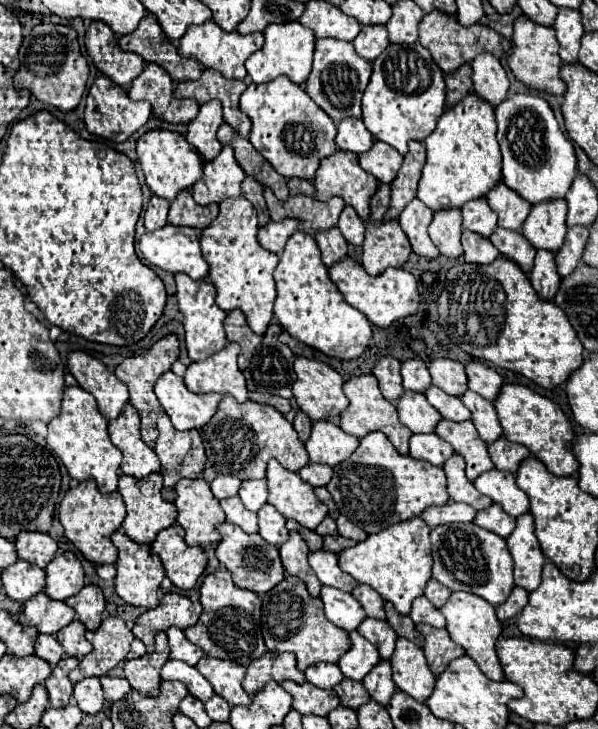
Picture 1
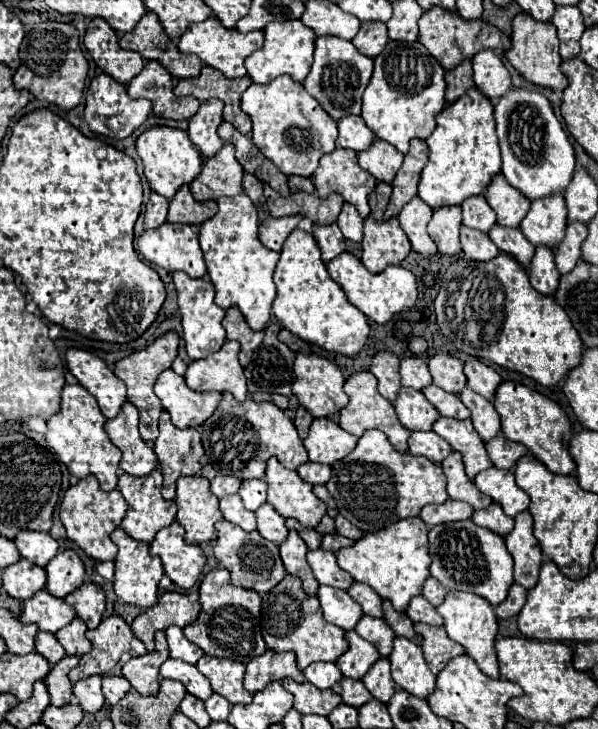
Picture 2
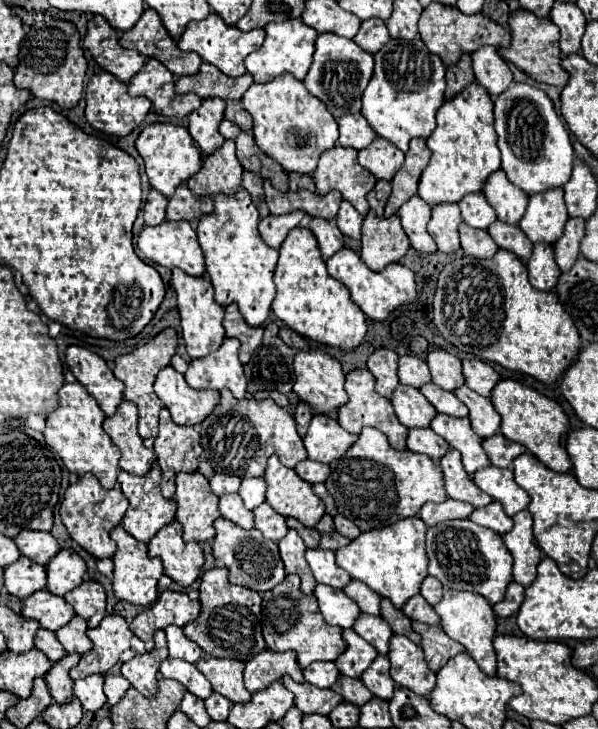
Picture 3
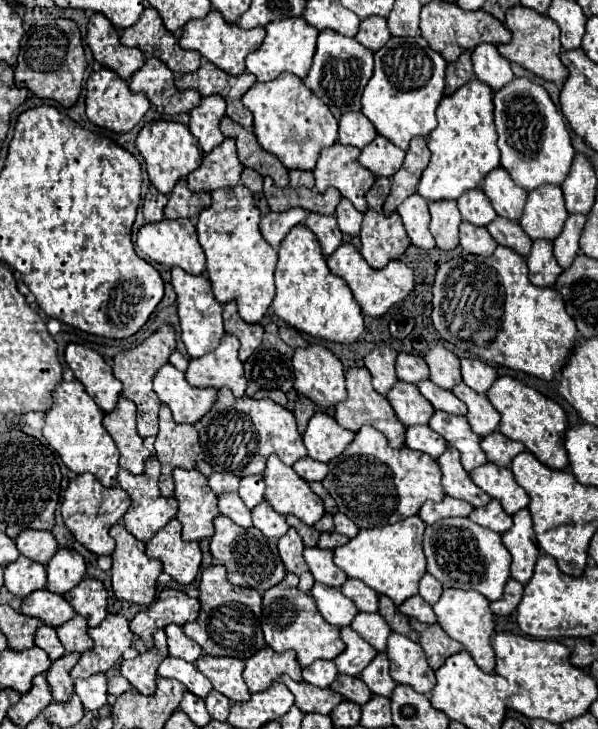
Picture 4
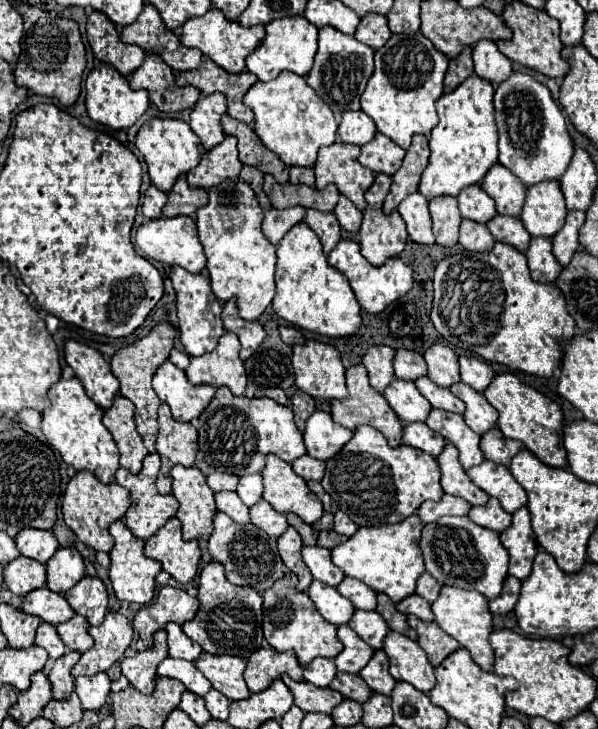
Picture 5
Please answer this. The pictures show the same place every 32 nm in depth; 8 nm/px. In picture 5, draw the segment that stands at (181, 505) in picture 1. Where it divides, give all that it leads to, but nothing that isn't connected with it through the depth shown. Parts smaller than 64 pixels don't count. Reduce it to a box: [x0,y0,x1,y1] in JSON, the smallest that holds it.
[170,464,216,540]

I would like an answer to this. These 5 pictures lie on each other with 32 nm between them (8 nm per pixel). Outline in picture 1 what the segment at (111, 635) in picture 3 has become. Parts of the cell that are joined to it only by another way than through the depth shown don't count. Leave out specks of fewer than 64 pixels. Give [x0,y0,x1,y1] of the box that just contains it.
[70,616,134,684]

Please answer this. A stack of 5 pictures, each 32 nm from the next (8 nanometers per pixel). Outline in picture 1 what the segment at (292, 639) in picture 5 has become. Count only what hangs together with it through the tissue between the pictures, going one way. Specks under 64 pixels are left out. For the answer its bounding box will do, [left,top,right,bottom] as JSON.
[262,576,350,670]

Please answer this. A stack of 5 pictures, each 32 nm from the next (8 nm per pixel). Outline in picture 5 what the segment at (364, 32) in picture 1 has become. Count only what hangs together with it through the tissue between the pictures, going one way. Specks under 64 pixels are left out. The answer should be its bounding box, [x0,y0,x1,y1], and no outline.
[354,12,390,50]

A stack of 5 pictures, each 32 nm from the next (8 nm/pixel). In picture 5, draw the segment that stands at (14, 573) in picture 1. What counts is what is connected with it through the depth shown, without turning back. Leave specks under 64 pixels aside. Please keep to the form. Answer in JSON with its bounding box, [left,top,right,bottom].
[4,556,46,596]

